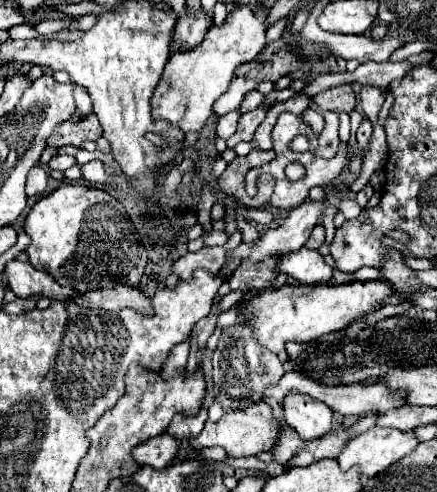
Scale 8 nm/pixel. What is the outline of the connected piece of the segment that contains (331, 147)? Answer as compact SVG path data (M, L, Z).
M324 112L324 120L326 120L326 126L318 138L318 148L314 154L320 158L334 158L340 146L340 138L338 138L340 118L334 112Z

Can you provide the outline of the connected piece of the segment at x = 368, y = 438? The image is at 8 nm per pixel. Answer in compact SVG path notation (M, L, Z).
M374 426L356 436L340 454L338 462L342 470L360 466L364 476L376 476L390 464L408 456L418 446L414 432L402 432L394 428Z

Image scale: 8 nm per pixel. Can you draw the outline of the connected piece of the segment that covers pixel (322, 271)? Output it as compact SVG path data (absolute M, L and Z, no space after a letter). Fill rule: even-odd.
M300 248L292 254L280 258L278 272L292 276L302 284L316 284L316 282L330 282L332 268L324 262L324 256L318 250Z

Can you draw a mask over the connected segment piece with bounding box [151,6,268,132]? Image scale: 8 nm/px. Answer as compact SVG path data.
M240 6L232 10L222 24L214 24L192 52L172 54L164 78L151 98L152 116L168 120L184 132L198 132L210 118L216 98L228 90L234 70L242 62L254 60L266 46L266 18L268 8L252 10L250 6Z

